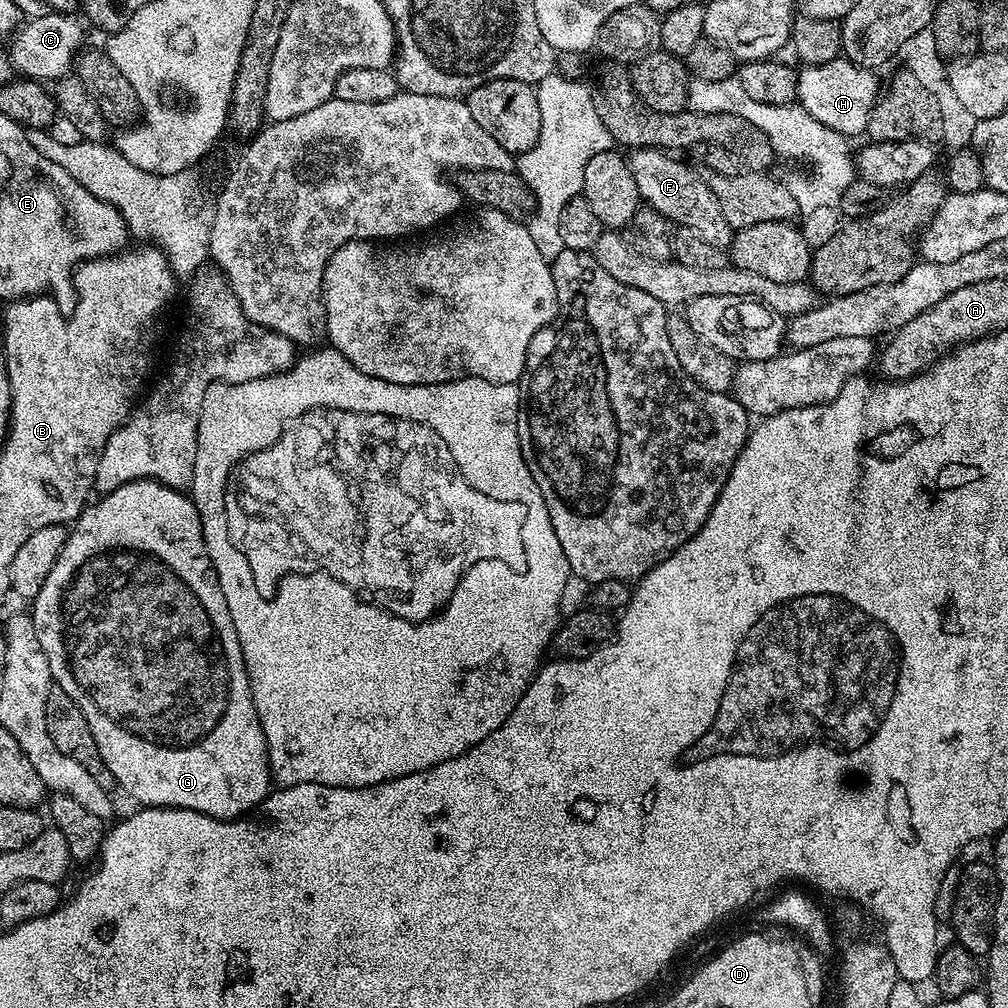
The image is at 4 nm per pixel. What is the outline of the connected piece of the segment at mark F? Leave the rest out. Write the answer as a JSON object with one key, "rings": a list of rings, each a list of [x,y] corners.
{"rings":[[[638,148],[627,157],[634,182],[638,182],[641,201],[661,212],[673,225],[694,230],[698,238],[710,242],[710,246],[727,249],[734,229],[730,222],[726,222],[726,214],[722,214],[722,206],[718,206],[718,198],[714,198],[710,186],[706,186],[695,167],[687,168],[675,158],[675,155],[657,148]]]}

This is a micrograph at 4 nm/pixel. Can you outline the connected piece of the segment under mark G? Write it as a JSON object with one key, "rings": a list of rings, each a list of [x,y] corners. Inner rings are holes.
{"rings":[[[135,480],[126,486],[122,486],[113,492],[105,492],[99,497],[101,500],[89,503],[84,511],[76,517],[71,525],[66,542],[62,546],[62,554],[58,554],[58,562],[54,562],[54,570],[46,574],[46,582],[42,582],[42,590],[38,590],[35,600],[30,604],[30,615],[34,622],[34,630],[38,634],[38,642],[42,642],[42,654],[46,654],[46,662],[50,662],[50,674],[55,687],[66,690],[70,698],[82,710],[86,722],[90,726],[90,734],[98,746],[98,754],[102,762],[106,762],[108,769],[114,774],[117,785],[128,796],[137,800],[137,805],[149,808],[188,808],[191,812],[201,812],[207,816],[213,816],[215,820],[234,820],[255,810],[261,802],[268,797],[273,787],[272,771],[268,769],[268,747],[266,746],[266,734],[262,730],[262,722],[258,722],[258,714],[254,710],[254,698],[250,690],[250,678],[242,658],[242,646],[238,642],[238,630],[234,630],[234,622],[230,622],[230,609],[226,606],[226,597],[222,595],[222,586],[218,586],[218,578],[214,574],[214,566],[206,554],[206,542],[202,538],[202,518],[194,506],[191,495],[183,491],[166,488],[156,480]]]}

